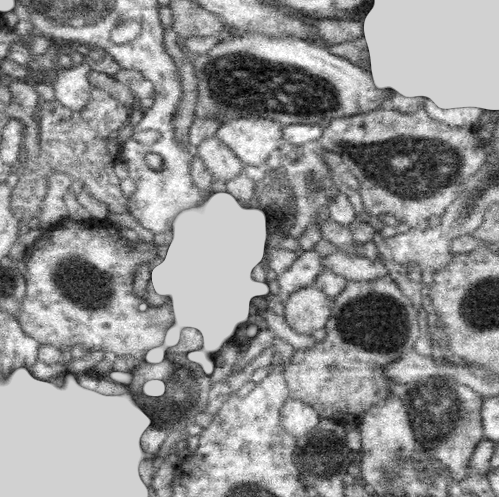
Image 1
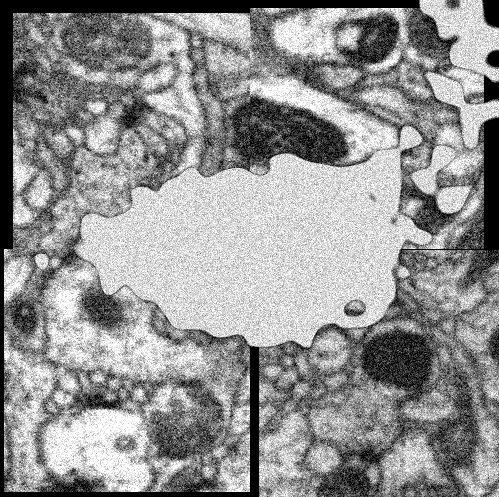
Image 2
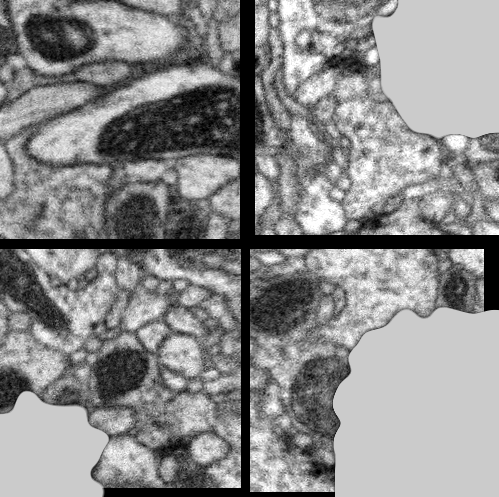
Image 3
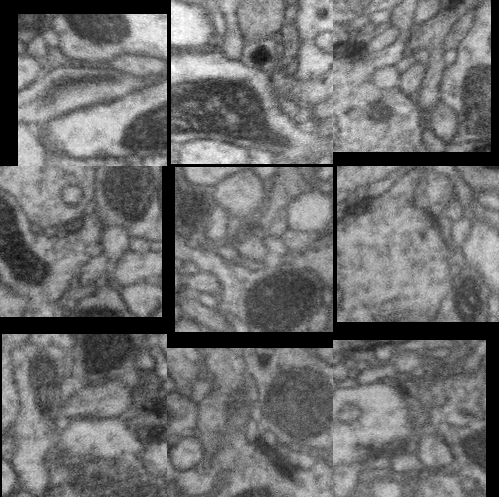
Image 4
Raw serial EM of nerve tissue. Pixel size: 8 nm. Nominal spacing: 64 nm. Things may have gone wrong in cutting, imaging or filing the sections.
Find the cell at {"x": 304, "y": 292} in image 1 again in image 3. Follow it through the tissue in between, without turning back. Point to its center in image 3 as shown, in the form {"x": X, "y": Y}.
{"x": 179, "y": 353}

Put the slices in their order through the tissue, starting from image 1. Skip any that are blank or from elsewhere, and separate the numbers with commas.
1, 2, 3, 4

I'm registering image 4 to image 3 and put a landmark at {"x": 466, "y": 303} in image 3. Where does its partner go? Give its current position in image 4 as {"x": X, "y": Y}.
{"x": 477, "y": 305}

